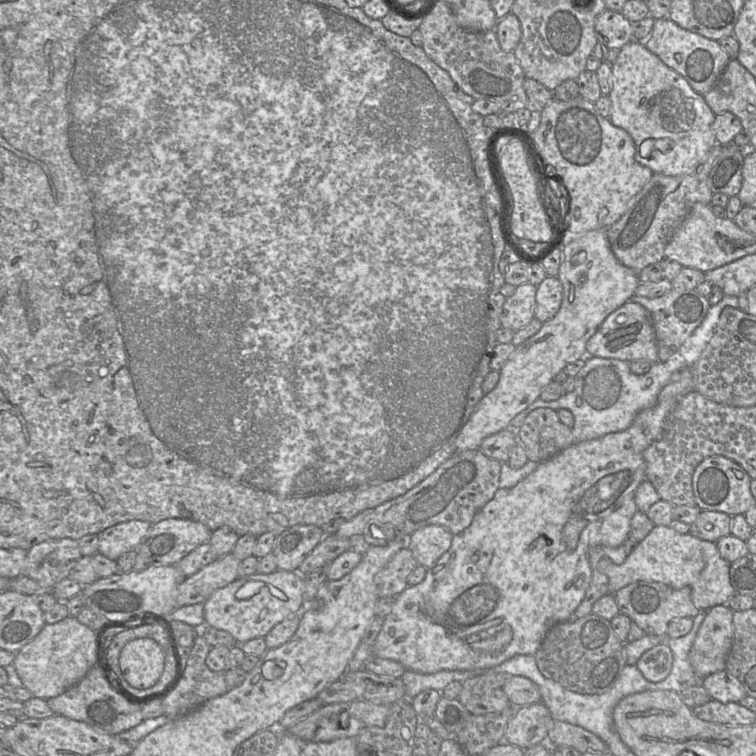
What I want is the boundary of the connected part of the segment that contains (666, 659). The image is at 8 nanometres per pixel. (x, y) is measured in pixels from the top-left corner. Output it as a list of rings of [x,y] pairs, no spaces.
[[[659,643],[642,654],[635,664],[643,676],[651,682],[660,682],[670,673],[673,654],[666,643]]]

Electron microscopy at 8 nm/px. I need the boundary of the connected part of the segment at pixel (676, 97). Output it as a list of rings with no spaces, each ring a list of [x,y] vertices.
[[[633,39],[620,49],[612,64],[609,120],[632,137],[638,163],[653,173],[669,176],[689,174],[716,145],[713,132],[716,115],[703,96],[650,52],[644,42]]]

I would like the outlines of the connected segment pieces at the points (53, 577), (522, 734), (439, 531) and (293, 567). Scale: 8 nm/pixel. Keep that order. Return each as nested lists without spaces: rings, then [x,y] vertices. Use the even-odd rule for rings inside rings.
[[[61,538],[43,541],[27,551],[21,576],[34,579],[45,588],[53,588],[68,578],[81,557],[77,540]]]
[[[542,701],[517,707],[507,723],[504,741],[523,750],[539,743],[547,743],[553,720]]]
[[[430,524],[415,530],[407,539],[406,546],[410,549],[419,565],[432,566],[450,547],[453,534],[440,525]]]
[[[306,524],[292,526],[277,535],[272,549],[277,569],[297,572],[302,561],[325,536],[318,526]]]

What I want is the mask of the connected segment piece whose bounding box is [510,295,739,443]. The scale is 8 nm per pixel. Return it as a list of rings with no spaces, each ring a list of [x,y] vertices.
[[[724,295],[724,297],[716,305],[710,306],[701,324],[692,332],[682,346],[673,355],[671,355],[666,362],[658,361],[652,364],[649,371],[645,374],[637,375],[632,373],[629,368],[629,362],[626,361],[613,358],[587,356],[585,365],[576,375],[576,384],[573,391],[563,394],[558,400],[555,401],[543,401],[538,398],[514,417],[510,428],[517,430],[529,413],[537,408],[552,408],[556,411],[559,409],[567,409],[573,414],[575,420],[574,426],[572,427],[574,443],[593,440],[603,437],[609,433],[626,430],[633,423],[638,413],[642,410],[651,408],[656,404],[660,391],[669,383],[670,379],[676,372],[684,368],[690,368],[692,370],[692,367],[696,364],[702,352],[706,348],[707,343],[710,341],[722,310],[727,306],[739,308],[738,297]]]

